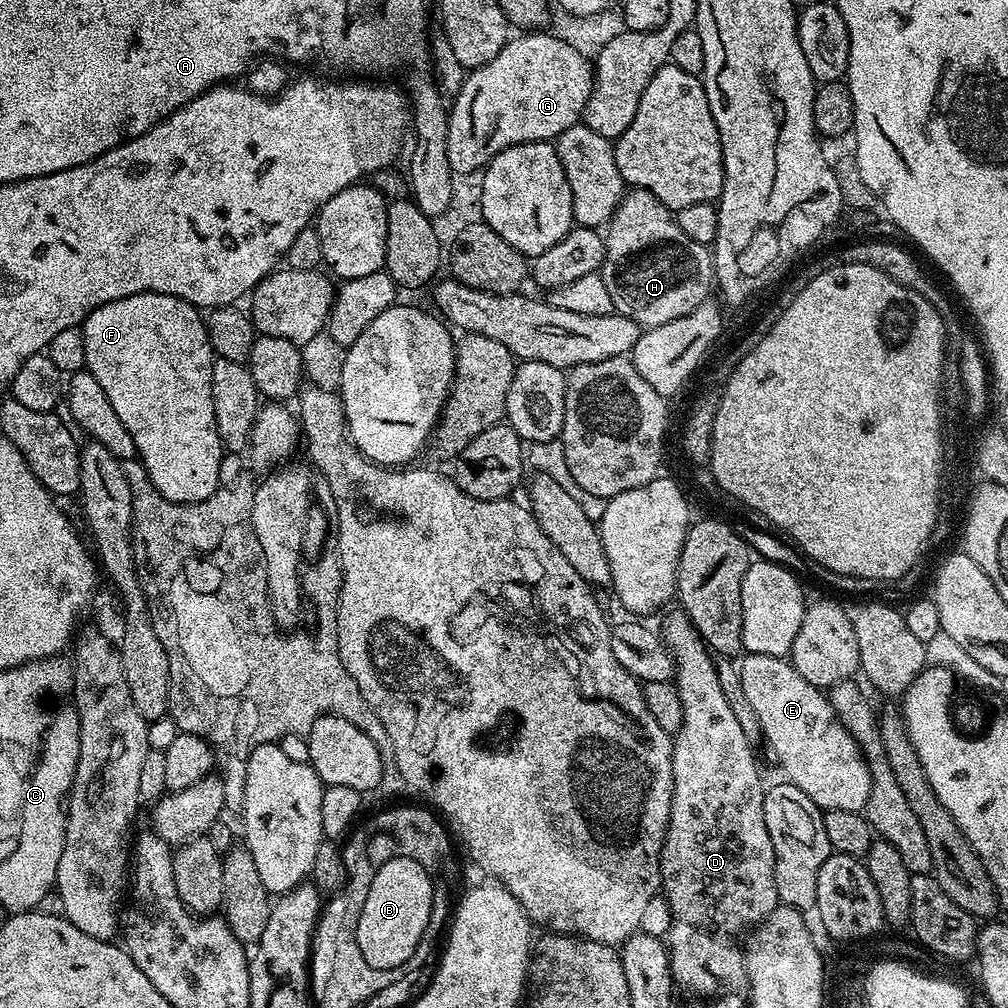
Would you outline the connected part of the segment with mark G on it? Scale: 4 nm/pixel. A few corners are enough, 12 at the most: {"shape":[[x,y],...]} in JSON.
{"shape":[[516,35],[451,101],[453,173],[581,123],[593,61]]}

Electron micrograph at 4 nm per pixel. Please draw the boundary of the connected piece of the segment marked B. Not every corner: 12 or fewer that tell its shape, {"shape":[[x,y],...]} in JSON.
{"shape":[[412,858],[377,868],[358,950],[378,970],[413,954],[433,877]]}

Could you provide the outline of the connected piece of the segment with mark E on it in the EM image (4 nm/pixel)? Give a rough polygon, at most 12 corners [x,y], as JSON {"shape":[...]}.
{"shape":[[782,656],[739,661],[785,777],[863,813],[872,775],[827,695]]}

